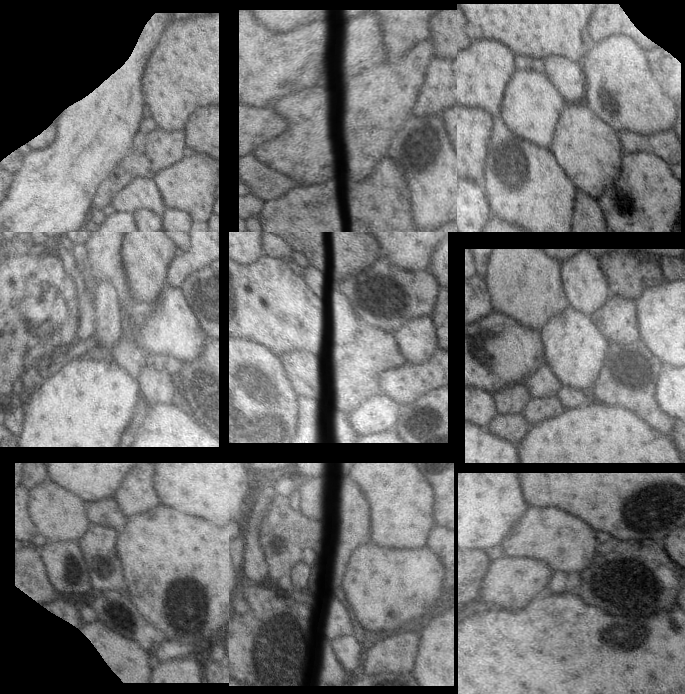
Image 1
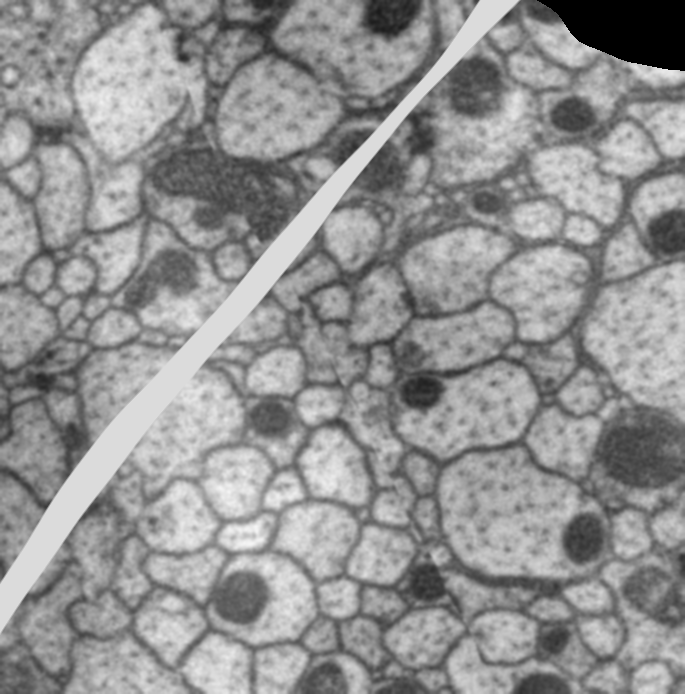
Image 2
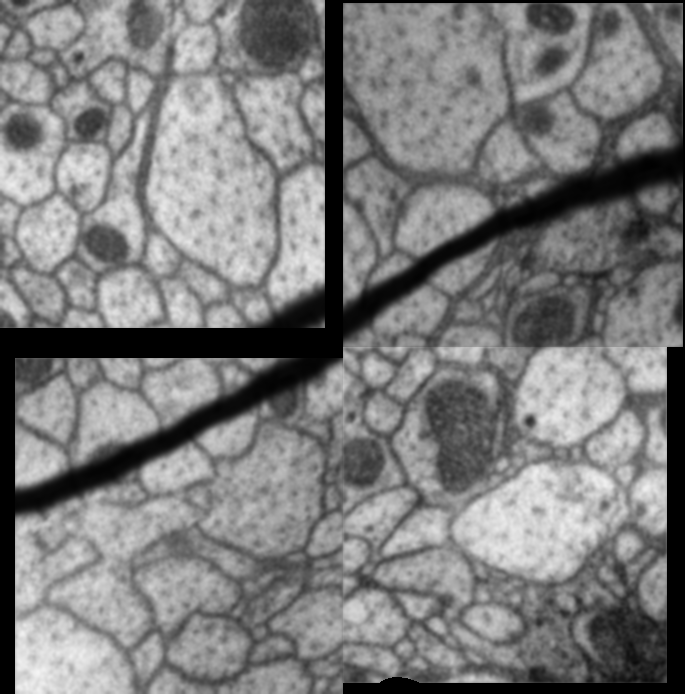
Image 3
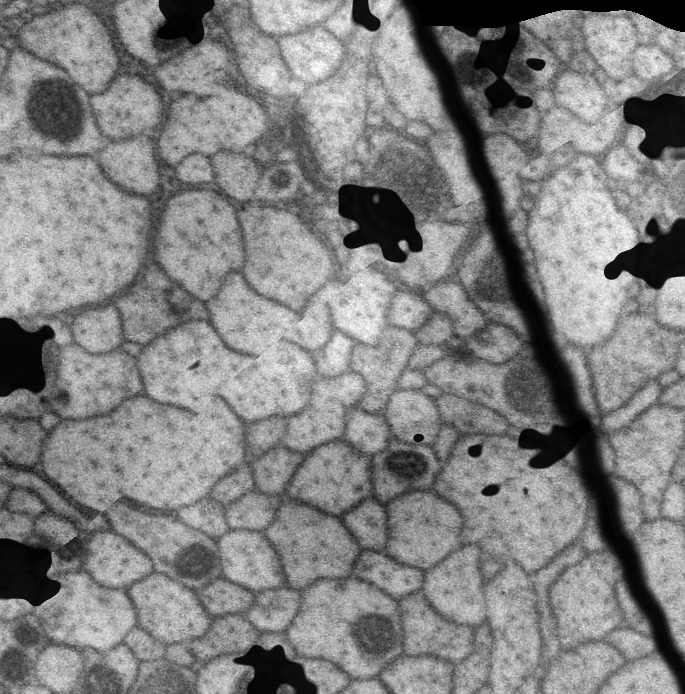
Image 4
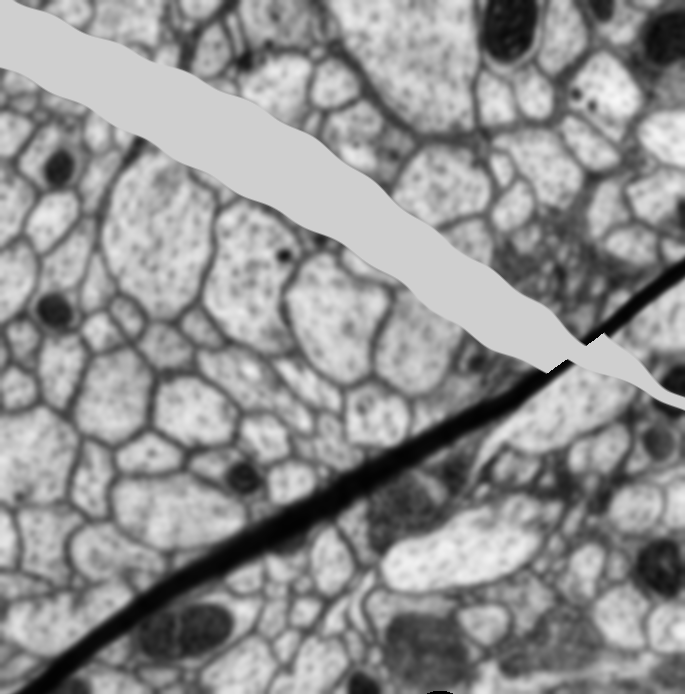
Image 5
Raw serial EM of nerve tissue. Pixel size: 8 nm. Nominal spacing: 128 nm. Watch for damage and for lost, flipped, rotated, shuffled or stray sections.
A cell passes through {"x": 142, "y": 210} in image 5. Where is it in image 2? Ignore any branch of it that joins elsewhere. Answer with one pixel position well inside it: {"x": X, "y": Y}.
{"x": 502, "y": 517}

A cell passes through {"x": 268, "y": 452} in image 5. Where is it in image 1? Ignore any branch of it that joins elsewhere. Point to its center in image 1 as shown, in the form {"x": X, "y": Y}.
{"x": 417, "y": 340}

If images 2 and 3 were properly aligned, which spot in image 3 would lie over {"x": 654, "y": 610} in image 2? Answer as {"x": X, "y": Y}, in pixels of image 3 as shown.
{"x": 131, "y": 27}

